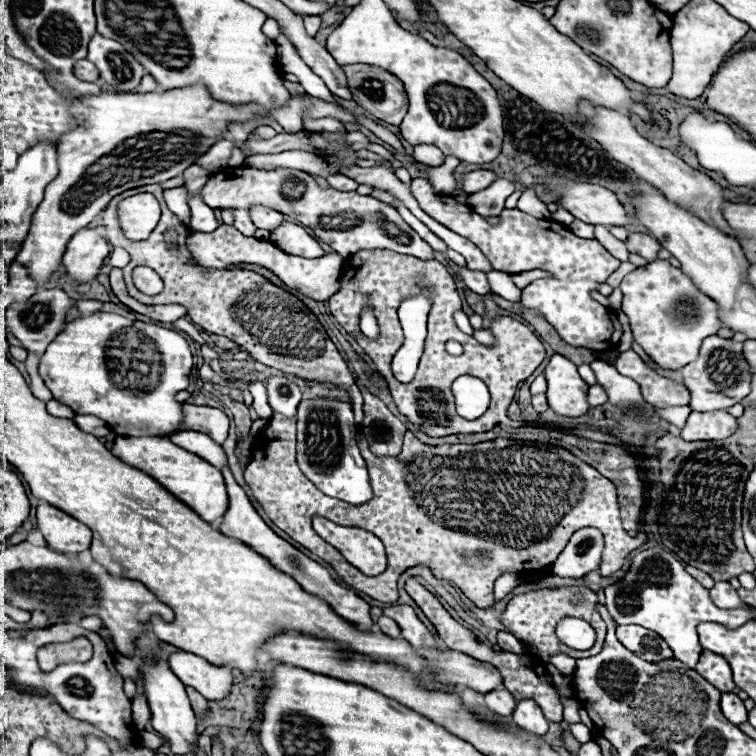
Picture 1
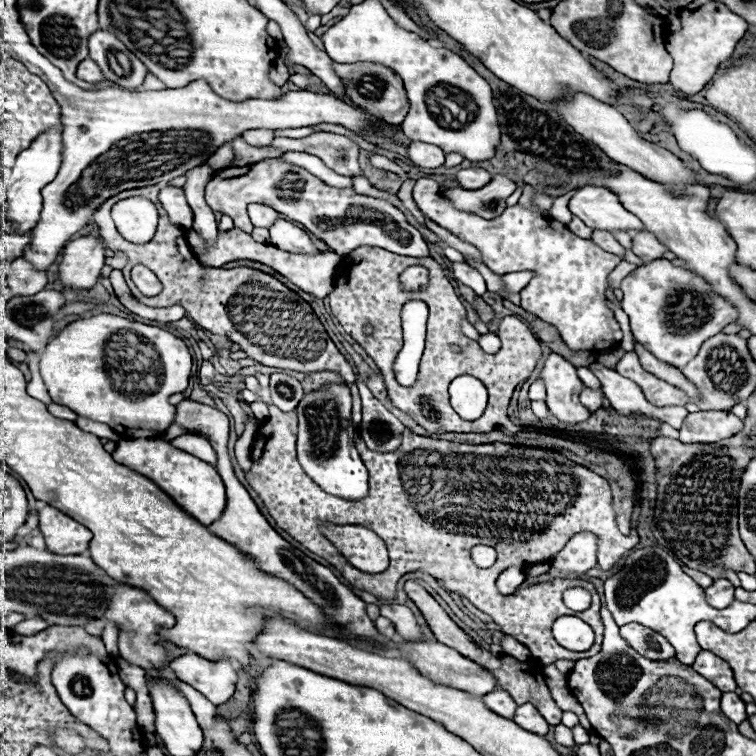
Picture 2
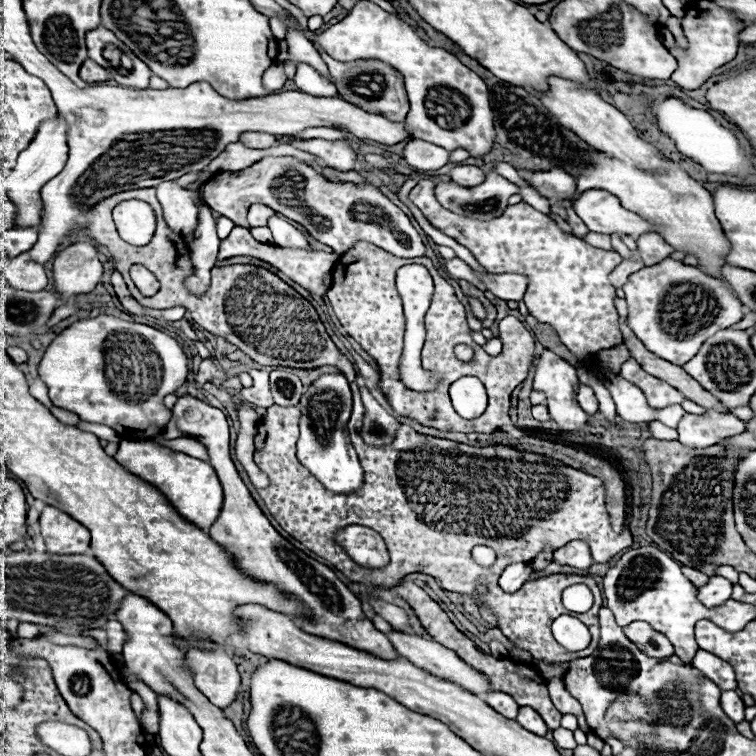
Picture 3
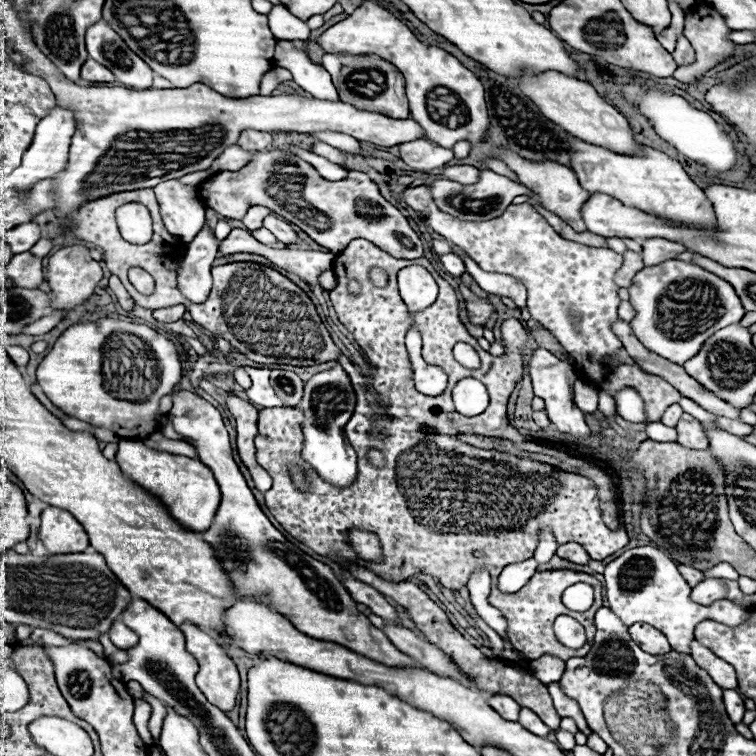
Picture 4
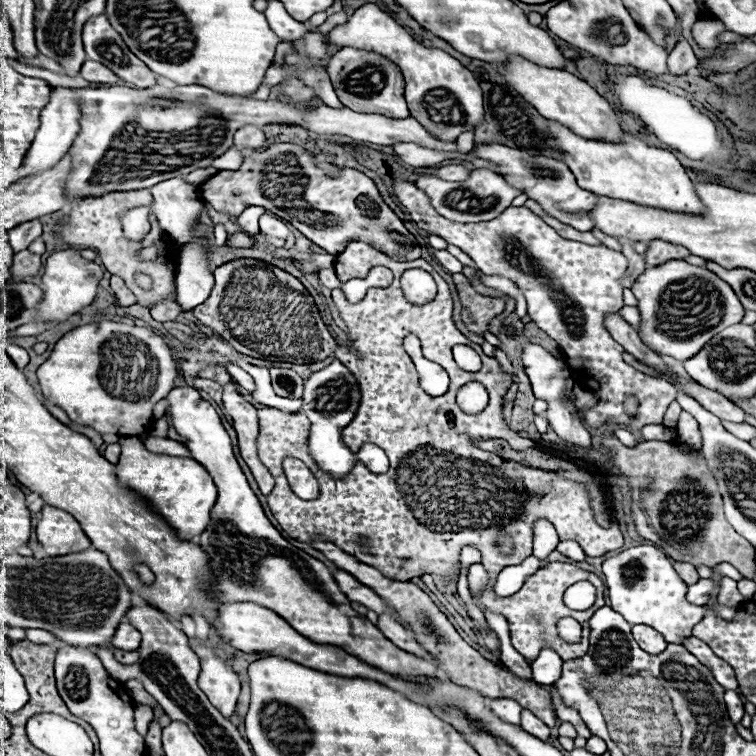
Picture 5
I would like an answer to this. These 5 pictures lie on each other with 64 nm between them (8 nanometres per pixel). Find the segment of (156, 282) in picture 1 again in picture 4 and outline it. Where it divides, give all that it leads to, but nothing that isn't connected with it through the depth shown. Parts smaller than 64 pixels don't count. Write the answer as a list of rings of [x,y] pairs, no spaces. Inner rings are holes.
[[[130,268],[130,282],[142,294],[152,294],[154,288],[156,288],[154,278],[146,270],[142,270],[142,268]]]

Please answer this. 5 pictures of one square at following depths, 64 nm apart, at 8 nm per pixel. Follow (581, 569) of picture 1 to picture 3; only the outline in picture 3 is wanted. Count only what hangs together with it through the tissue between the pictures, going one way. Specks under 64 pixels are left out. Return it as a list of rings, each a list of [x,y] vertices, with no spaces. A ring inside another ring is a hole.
[[[572,540],[572,542],[568,542],[566,546],[562,546],[560,550],[554,552],[554,558],[552,560],[556,564],[580,568],[580,570],[588,570],[594,564],[590,546],[584,540]]]

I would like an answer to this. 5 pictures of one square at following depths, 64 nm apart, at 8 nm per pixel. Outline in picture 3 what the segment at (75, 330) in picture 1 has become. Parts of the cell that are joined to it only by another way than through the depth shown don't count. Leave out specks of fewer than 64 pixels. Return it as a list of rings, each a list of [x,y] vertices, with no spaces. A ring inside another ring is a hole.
[[[100,314],[96,318],[80,320],[66,328],[46,348],[38,374],[48,386],[50,400],[54,406],[66,408],[78,414],[80,420],[106,424],[126,440],[148,440],[158,436],[172,418],[172,410],[164,406],[164,396],[176,392],[188,376],[188,358],[182,346],[168,334],[138,322],[126,322],[116,316]]]

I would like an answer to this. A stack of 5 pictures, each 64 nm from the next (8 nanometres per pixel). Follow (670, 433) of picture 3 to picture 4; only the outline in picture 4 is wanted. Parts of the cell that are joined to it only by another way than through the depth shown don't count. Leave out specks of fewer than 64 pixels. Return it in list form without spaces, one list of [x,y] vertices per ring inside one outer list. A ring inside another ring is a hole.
[[[661,422],[647,423],[645,432],[649,439],[658,442],[676,442],[677,431],[673,427],[668,427]]]

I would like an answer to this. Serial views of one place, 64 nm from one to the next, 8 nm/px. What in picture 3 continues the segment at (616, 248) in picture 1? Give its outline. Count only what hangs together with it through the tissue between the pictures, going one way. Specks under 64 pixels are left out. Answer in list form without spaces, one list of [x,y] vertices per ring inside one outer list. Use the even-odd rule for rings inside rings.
[[[588,232],[588,236],[586,236],[584,240],[586,240],[588,244],[592,244],[592,246],[600,246],[602,250],[614,250],[614,248],[612,248],[612,242],[610,242],[610,236]]]

